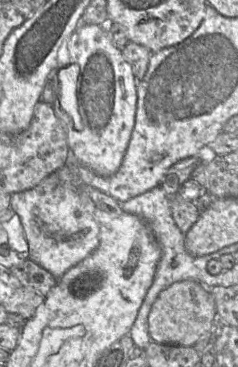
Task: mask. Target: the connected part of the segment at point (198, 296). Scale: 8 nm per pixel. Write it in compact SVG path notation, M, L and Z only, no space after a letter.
M193 280L173 283L154 301L148 315L149 335L160 344L193 347L200 340L213 337L217 310L210 290Z

